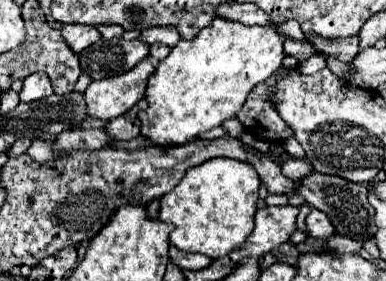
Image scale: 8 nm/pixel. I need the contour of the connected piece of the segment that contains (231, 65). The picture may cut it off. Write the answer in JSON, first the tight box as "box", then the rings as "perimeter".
{"box":[138,17,286,147],"perimeter":[[[216,17],[216,21],[212,21],[208,29],[202,29],[192,41],[182,39],[170,51],[170,55],[158,63],[156,71],[148,79],[146,87],[148,107],[138,113],[140,135],[150,139],[156,147],[174,147],[192,141],[198,133],[222,125],[222,121],[228,117],[236,117],[248,93],[260,81],[266,81],[282,65],[282,59],[286,57],[284,39],[286,37],[276,31],[276,25],[246,27],[242,23],[228,21],[224,17]]]}

